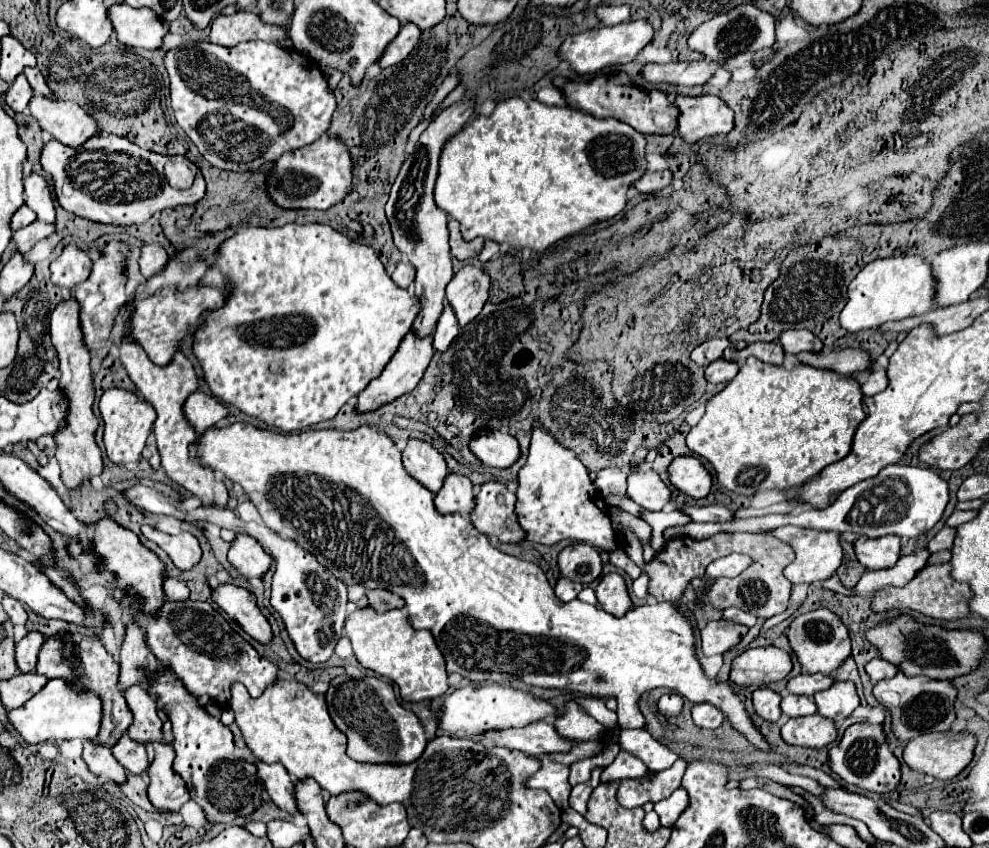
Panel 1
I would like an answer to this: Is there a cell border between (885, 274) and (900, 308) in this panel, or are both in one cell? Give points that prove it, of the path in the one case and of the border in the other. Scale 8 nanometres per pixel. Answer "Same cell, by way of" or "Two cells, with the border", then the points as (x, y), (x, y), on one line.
Same cell, by way of (895, 291)

